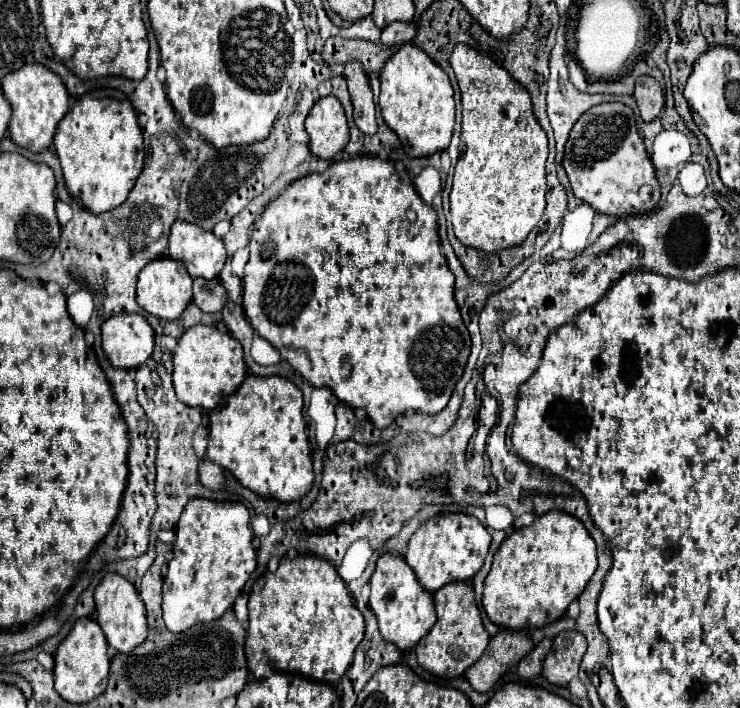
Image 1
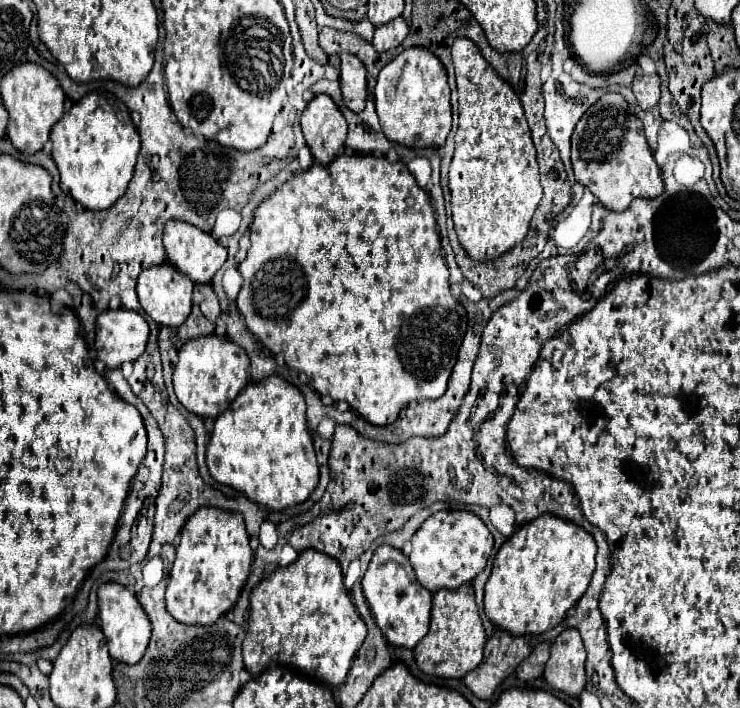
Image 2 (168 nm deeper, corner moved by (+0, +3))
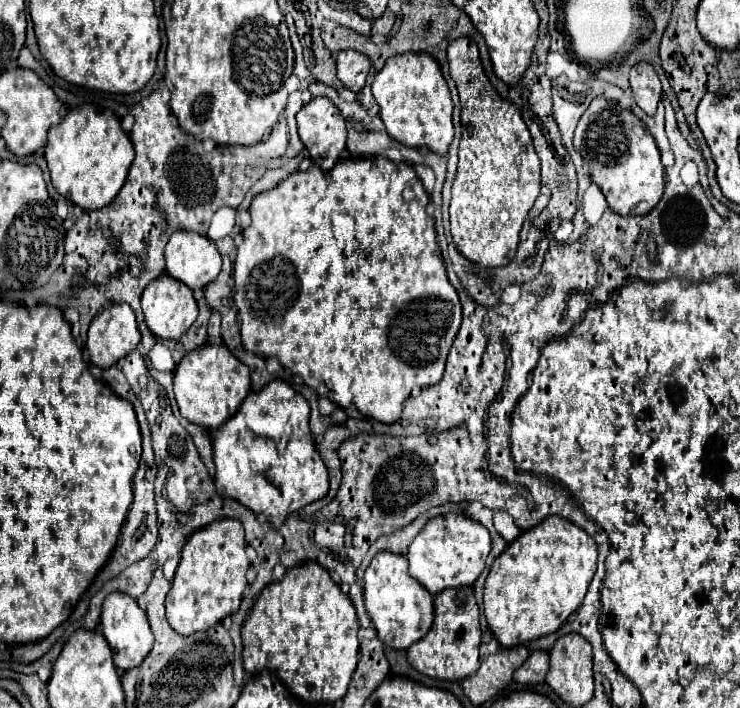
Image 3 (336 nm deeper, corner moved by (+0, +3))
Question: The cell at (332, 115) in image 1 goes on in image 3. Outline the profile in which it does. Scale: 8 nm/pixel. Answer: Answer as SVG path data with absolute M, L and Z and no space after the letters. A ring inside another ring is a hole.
M313 98L297 112L299 138L311 158L329 172L341 158L347 140L345 120L329 98Z

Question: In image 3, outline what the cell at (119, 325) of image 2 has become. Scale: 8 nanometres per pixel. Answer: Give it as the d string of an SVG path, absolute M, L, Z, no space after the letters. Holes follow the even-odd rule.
M111 304L103 308L91 322L87 332L87 348L91 362L109 368L137 348L141 340L135 314L129 304Z

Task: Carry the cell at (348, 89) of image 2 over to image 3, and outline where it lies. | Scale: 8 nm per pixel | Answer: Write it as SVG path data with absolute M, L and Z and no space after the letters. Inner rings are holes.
M343 50L341 54L337 54L337 76L343 86L351 88L353 92L359 92L365 86L369 68L369 58L357 50Z

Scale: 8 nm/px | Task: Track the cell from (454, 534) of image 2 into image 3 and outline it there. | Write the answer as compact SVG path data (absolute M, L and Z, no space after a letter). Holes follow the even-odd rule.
M447 512L431 518L411 542L407 560L411 576L423 584L433 596L447 590L473 584L485 570L485 560L491 550L491 538L483 524L461 512Z

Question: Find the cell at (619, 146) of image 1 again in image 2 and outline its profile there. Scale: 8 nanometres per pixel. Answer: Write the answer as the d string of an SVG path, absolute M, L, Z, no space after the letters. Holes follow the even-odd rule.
M603 94L601 100L581 116L573 132L571 162L575 180L589 188L609 210L623 212L635 198L653 198L663 192L661 172L647 146L643 122L629 110L621 94Z

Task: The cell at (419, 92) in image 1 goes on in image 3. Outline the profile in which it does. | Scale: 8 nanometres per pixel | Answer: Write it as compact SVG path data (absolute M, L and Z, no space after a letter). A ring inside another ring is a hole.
M405 52L391 56L385 68L375 76L371 88L373 98L379 104L379 116L391 138L405 146L425 146L439 156L447 156L453 140L453 102L435 58L425 52Z

